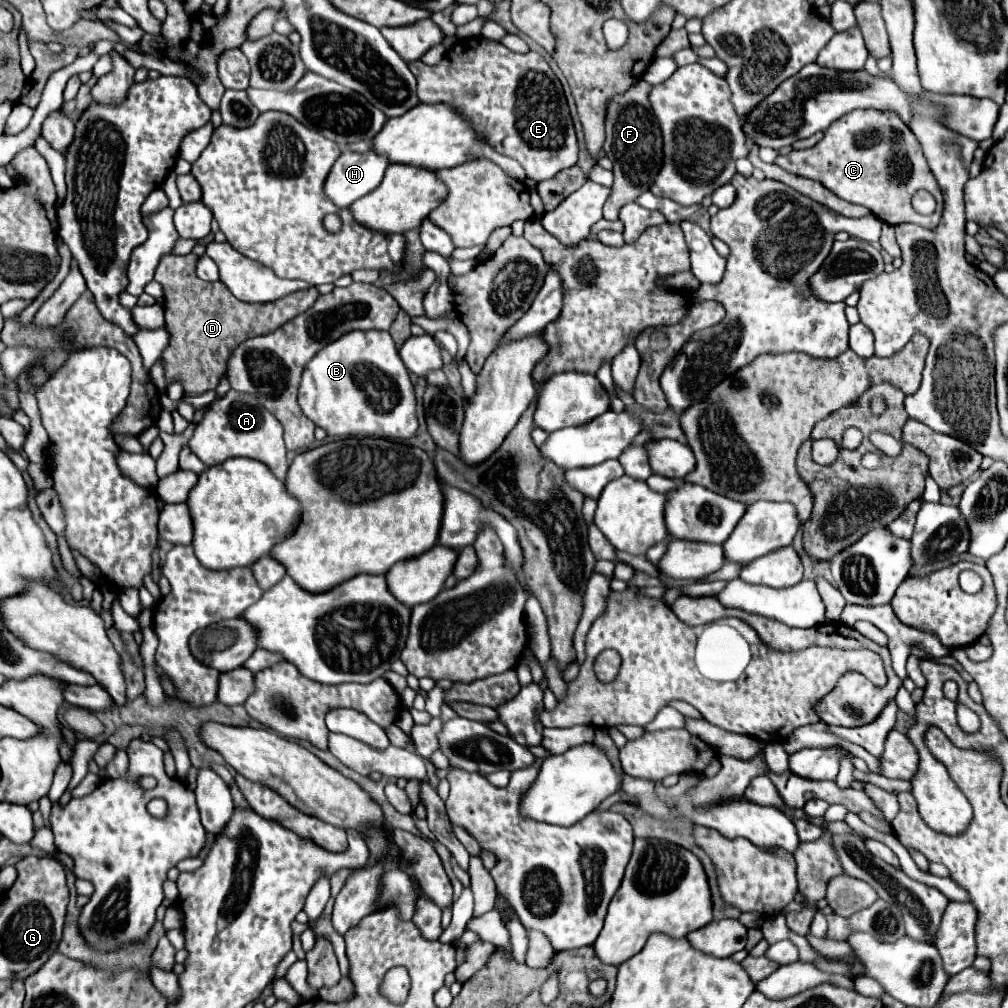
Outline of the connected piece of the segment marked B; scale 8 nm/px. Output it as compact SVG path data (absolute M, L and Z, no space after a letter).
M354 330L324 346L302 374L298 404L330 438L372 436L400 442L418 432L410 372L400 360L392 336L384 330Z

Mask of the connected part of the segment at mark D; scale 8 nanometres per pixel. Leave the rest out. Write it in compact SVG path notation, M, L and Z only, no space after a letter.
M193 253L186 256L166 254L154 274L154 280L162 284L164 290L162 308L166 314L166 328L170 330L170 344L162 354L166 366L166 382L180 378L188 396L196 396L218 386L220 376L228 368L228 358L240 342L274 332L276 328L284 326L284 322L308 310L320 296L312 286L308 290L288 294L276 302L246 304L238 298L232 298L220 280L200 280L194 272L198 258Z

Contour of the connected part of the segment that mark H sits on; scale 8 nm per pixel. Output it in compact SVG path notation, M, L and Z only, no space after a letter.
M372 150L364 154L342 152L324 182L324 194L328 200L336 202L336 206L348 208L382 182L386 166L386 156Z

